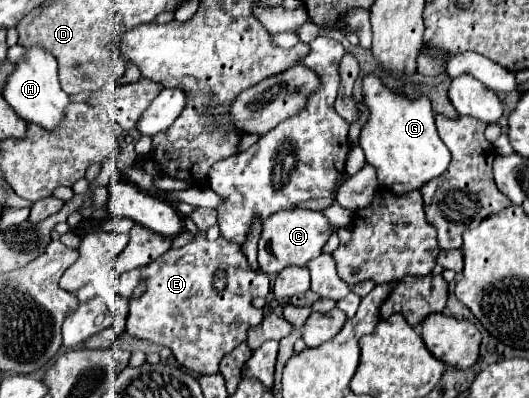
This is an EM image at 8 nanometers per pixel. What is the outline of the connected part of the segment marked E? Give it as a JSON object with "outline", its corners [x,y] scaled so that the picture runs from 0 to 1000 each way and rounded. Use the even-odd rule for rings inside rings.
{"outline":[[[376,583],[369,593],[369,603],[357,608],[353,618],[323,623],[308,643],[301,643],[293,658],[270,668],[270,673],[255,673],[255,678],[244,678],[244,683],[229,688],[229,714],[225,714],[221,734],[236,754],[244,754],[240,839],[248,849],[278,854],[278,859],[319,874],[327,899],[335,905],[335,915],[342,915],[353,930],[384,945],[384,940],[410,940],[418,899],[425,889],[433,889],[437,879],[444,879],[444,869],[452,869],[463,854],[471,824],[490,819],[490,809],[497,809],[497,799],[501,799],[497,779],[478,774],[474,759],[486,744],[505,744],[509,739],[509,698],[493,678],[474,678],[463,638],[440,608],[429,608],[418,593],[406,608],[395,608],[388,598],[388,588]],[[410,673],[422,673],[429,683],[429,724],[418,739],[399,724],[403,683]],[[267,698],[278,704],[278,734],[267,749],[251,754],[248,749],[251,724],[263,714]]]}

